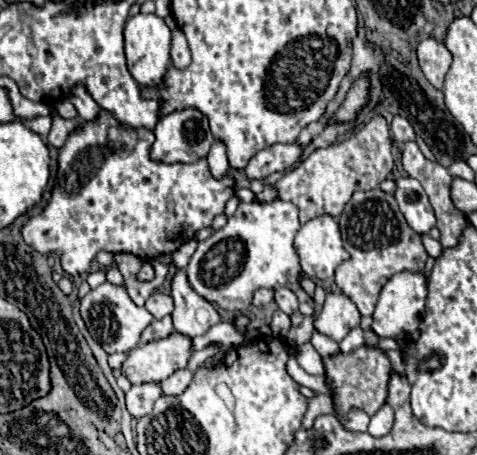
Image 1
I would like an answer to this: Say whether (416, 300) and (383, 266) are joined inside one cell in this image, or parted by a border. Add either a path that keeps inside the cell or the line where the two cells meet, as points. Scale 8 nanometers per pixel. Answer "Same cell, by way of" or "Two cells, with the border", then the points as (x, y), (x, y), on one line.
Two cells, with the border (373, 317), (380, 292), (394, 274), (404, 270), (420, 271), (424, 269)

